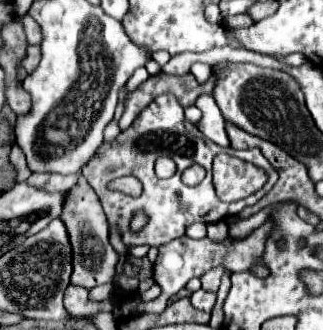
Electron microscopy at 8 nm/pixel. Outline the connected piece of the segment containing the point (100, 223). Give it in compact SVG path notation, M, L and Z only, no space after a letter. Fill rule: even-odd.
M80 175L80 183L66 193L64 199L64 211L60 215L62 223L68 227L70 243L72 243L72 277L70 283L92 289L102 283L112 283L116 263L120 255L110 245L110 233L108 233L108 221L102 211L102 205L94 193L94 189L88 185L88 181Z

